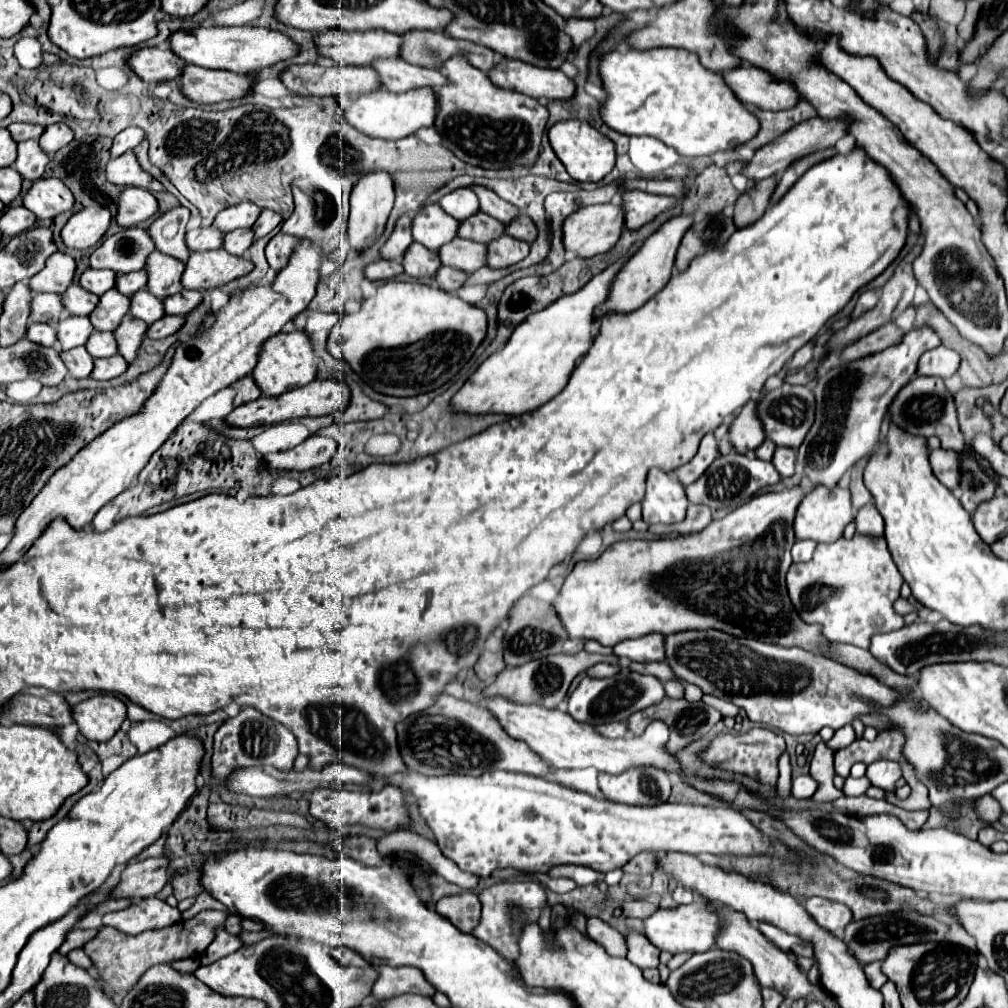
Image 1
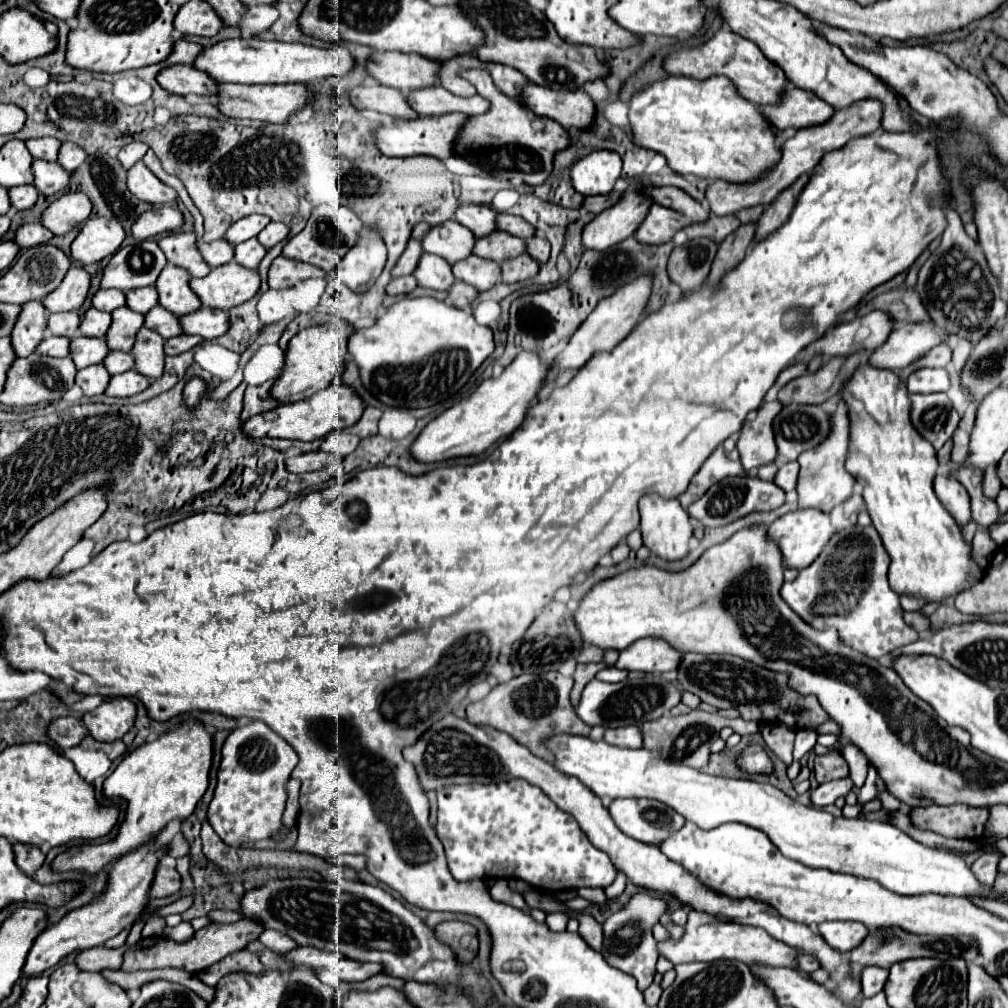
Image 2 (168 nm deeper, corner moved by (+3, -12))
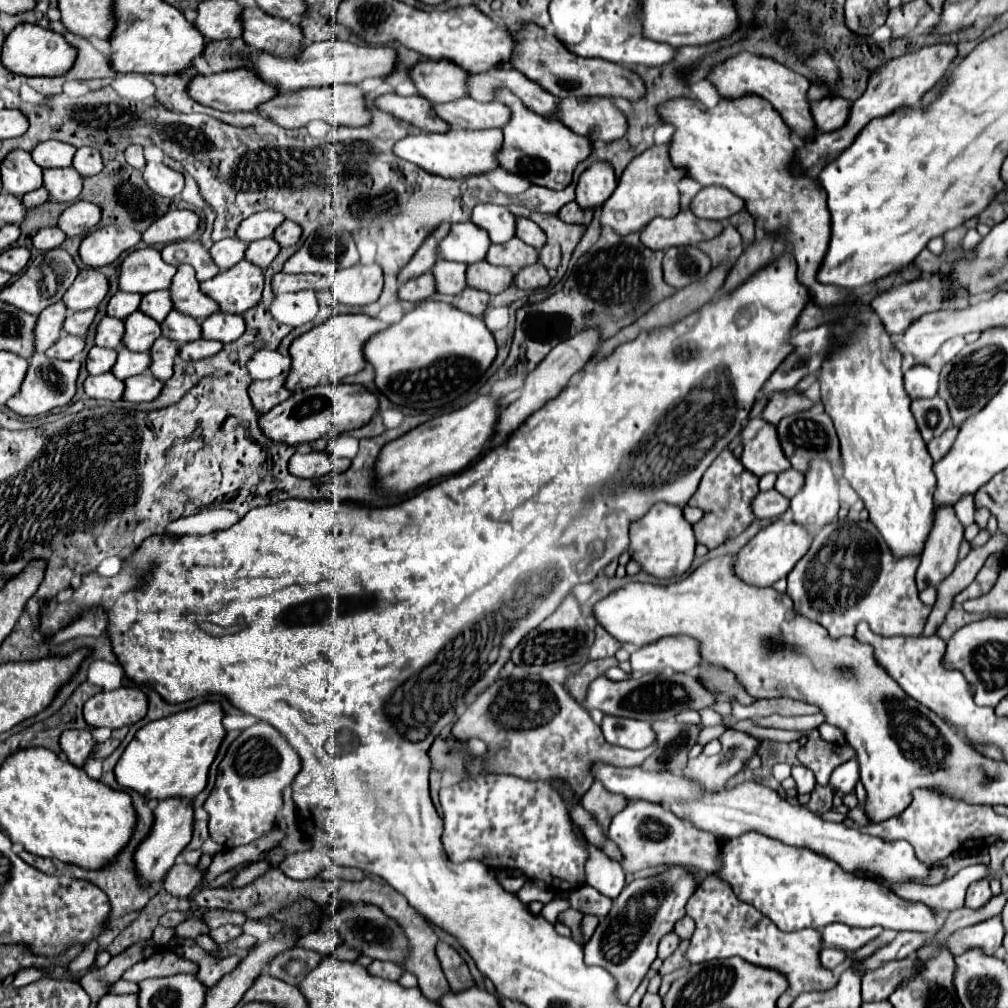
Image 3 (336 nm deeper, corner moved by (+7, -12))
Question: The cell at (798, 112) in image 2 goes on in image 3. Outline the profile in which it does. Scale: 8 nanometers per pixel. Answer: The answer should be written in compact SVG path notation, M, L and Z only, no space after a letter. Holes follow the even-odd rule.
M827 95L821 101L809 101L809 109L815 119L815 127L825 133L845 123L849 115L849 101L837 95Z

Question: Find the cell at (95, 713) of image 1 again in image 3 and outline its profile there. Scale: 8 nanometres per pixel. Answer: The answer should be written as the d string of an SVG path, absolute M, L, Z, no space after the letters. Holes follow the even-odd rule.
M133 687L101 691L85 703L83 713L85 713L87 725L91 727L121 729L145 717L147 697L143 691Z

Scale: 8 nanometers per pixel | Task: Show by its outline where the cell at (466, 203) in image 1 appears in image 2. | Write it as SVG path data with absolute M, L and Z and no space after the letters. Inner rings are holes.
M463 205L461 209L457 209L455 219L481 239L497 231L497 215L499 213L487 205Z

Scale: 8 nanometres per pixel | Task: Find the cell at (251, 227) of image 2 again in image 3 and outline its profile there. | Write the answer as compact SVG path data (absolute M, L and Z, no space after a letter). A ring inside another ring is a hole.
M263 211L257 215L251 215L249 219L245 219L239 227L237 227L237 237L245 243L263 239L263 237L271 237L275 227L283 221L285 217L277 211Z

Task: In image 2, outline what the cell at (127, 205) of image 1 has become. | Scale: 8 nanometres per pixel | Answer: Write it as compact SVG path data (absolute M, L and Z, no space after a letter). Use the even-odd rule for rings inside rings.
M161 207L159 213L157 211L147 211L145 215L141 215L131 233L135 239L143 241L143 239L151 239L155 235L161 233L171 233L171 231L179 231L183 227L183 213L175 207Z

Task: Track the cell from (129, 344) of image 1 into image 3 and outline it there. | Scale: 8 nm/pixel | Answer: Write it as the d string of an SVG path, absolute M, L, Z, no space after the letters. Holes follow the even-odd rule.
M161 337L157 339L157 343L153 343L153 347L149 349L149 355L153 359L153 363L149 365L149 371L153 373L153 377L167 381L173 375L173 359L177 355L177 345L171 339Z

